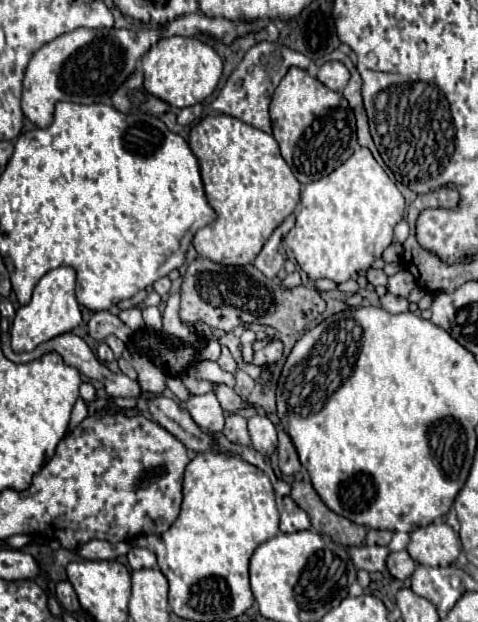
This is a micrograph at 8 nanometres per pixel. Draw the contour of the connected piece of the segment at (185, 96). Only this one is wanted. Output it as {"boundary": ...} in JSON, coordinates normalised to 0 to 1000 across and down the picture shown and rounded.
{"boundary":[[[349,58],[316,74],[299,90],[299,141],[362,174],[391,174],[425,164],[450,145],[462,125],[462,109],[458,87],[433,68],[421,68],[416,61]]]}

